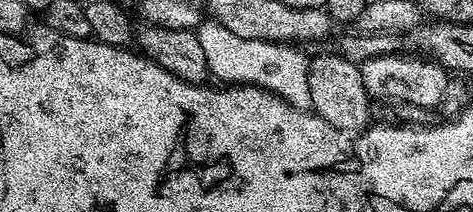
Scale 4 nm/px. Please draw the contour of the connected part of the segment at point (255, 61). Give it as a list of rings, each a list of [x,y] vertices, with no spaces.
[[[211,20],[201,21],[195,33],[199,43],[202,44],[208,72],[213,79],[221,78],[221,83],[224,84],[261,86],[262,89],[283,98],[291,106],[311,107],[310,80],[308,79],[310,58],[309,55],[306,56],[300,51],[303,49],[283,42],[263,42],[234,36],[230,28],[222,28],[222,24]]]

